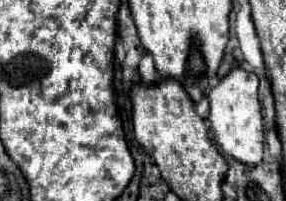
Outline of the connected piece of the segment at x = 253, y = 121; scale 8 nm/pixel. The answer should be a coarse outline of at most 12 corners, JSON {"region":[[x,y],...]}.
{"region":[[233,67],[209,91],[215,141],[263,161],[259,79]]}

